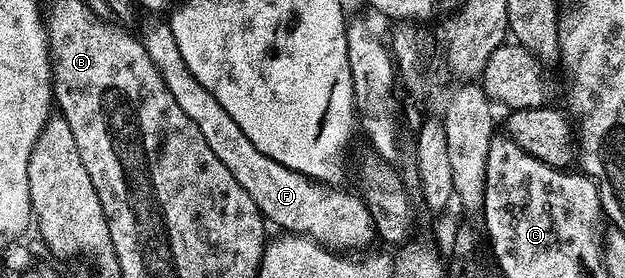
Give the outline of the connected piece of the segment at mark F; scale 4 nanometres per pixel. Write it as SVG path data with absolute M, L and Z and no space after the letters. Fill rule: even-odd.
M148 18L145 22L140 39L144 43L145 50L150 54L154 66L162 74L170 94L186 110L188 117L202 130L202 138L210 142L210 150L222 158L222 162L234 178L254 198L254 202L260 207L265 221L276 224L289 224L289 229L300 234L307 234L313 238L319 238L325 245L332 245L340 250L352 250L348 248L360 248L368 244L372 239L377 239L376 221L374 212L363 199L360 200L352 192L347 192L347 187L322 184L318 180L312 180L303 176L300 172L292 172L286 166L274 162L266 154L262 154L242 134L238 122L218 106L214 94L190 74L186 62L182 58L182 50L178 50L178 42L174 42L173 31L162 18Z

